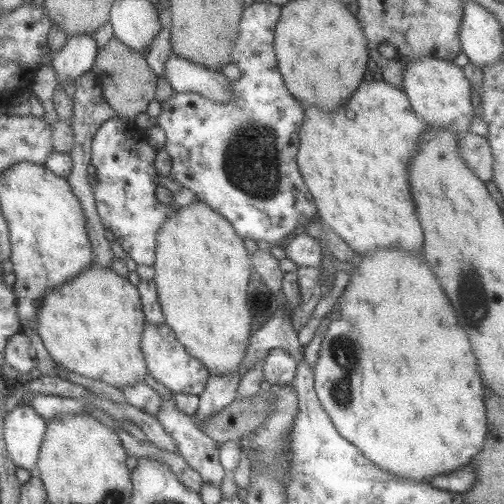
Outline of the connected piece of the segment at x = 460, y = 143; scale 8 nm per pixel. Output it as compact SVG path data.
M465 132L457 140L457 153L465 161L465 165L482 181L491 181L493 172L493 155L485 137Z

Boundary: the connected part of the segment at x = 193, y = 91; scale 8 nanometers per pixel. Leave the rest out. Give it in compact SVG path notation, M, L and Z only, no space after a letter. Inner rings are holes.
M173 51L164 63L164 74L173 91L199 96L216 103L231 99L231 82L219 71L214 71L199 63L193 63Z

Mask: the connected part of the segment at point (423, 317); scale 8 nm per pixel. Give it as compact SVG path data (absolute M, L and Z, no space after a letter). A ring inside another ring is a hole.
M385 248L361 256L355 265L338 299L339 303L329 314L329 325L312 368L316 397L335 430L357 447L367 460L397 477L429 482L433 476L466 465L486 440L488 430L483 406L484 386L479 382L481 376L477 362L473 352L469 352L471 346L465 338L465 330L457 324L445 292L439 288L433 272L421 255L412 256L403 250ZM409 300L413 300L413 304L417 302L429 306L405 306L403 302Z

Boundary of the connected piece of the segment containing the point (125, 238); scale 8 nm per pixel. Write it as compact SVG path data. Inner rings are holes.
M110 118L98 126L97 132L93 135L90 144L90 164L95 170L96 184L92 186L93 201L97 215L103 229L110 230L115 237L115 241L127 256L138 264L153 266L154 251L155 251L155 236L163 222L169 215L175 214L179 208L191 204L191 201L199 201L194 192L186 192L179 182L173 180L169 175L161 176L155 170L155 155L156 149L149 146L146 141L146 133L140 128L135 128L135 125L123 118ZM157 185L164 186L173 195L173 201L166 205L157 201L155 197L155 188Z

